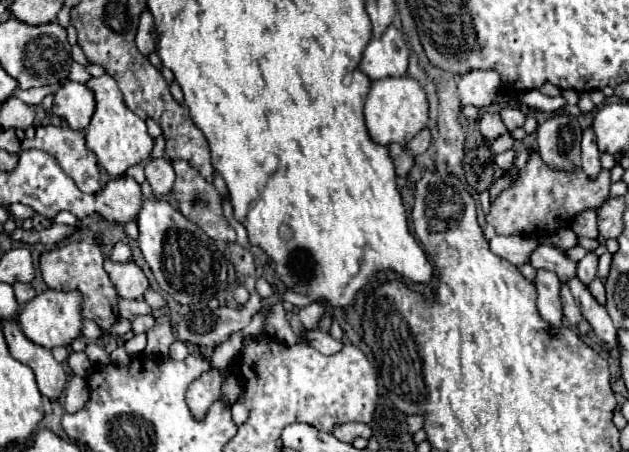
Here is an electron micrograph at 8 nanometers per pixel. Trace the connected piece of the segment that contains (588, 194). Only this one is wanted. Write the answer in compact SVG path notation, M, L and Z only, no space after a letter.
M537 152L531 154L527 166L519 172L515 184L501 192L487 214L487 224L491 224L497 234L549 234L559 224L571 222L577 214L587 208L599 208L609 198L609 170L601 170L599 178L589 180L583 170L577 170L579 178L567 178L567 174L555 174Z

